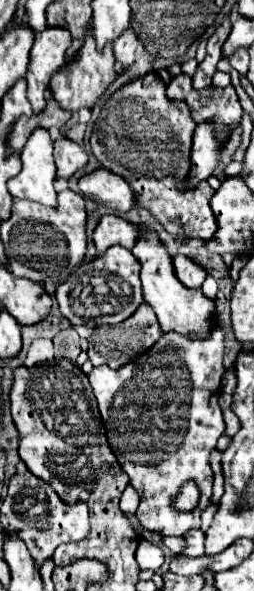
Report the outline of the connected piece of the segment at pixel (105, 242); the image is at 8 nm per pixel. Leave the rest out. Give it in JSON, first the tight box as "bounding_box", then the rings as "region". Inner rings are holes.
{"bounding_box":[92,216,138,252],"region":[[[102,216],[98,226],[94,228],[94,234],[92,234],[92,240],[94,240],[94,246],[100,252],[108,250],[110,246],[114,244],[120,244],[124,248],[132,248],[134,246],[134,236],[138,236],[138,228],[130,222],[126,222],[124,218],[120,216]]]}

